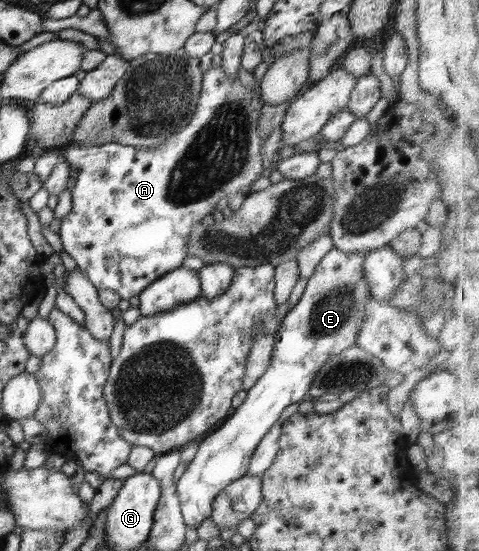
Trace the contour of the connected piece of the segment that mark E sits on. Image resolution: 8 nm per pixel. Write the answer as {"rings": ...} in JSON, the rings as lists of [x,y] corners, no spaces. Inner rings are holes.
{"rings":[[[332,248],[322,258],[300,302],[280,320],[275,335],[274,352],[262,378],[248,390],[246,400],[226,419],[226,422],[199,442],[199,449],[186,471],[176,481],[177,495],[181,500],[184,524],[198,528],[208,520],[213,511],[213,502],[234,480],[248,472],[250,459],[263,436],[278,423],[286,406],[301,403],[309,398],[314,376],[335,354],[357,344],[364,319],[364,311],[370,298],[370,286],[362,274],[366,252],[346,254]]]}

